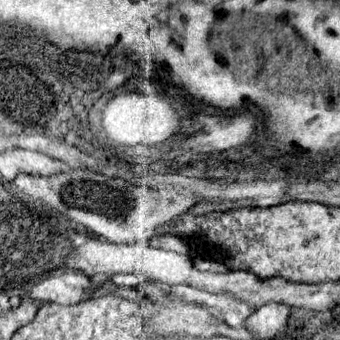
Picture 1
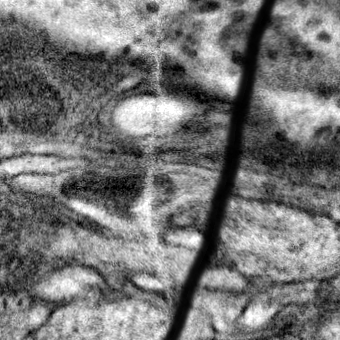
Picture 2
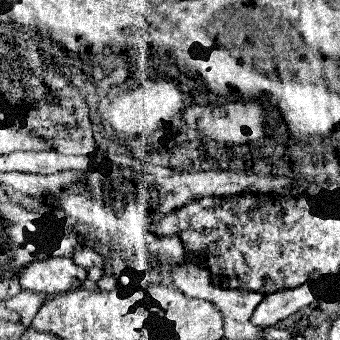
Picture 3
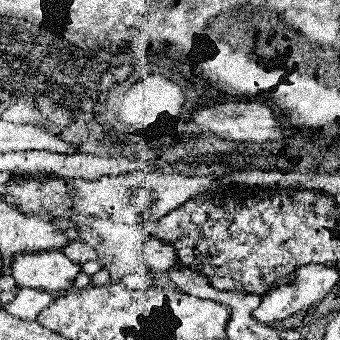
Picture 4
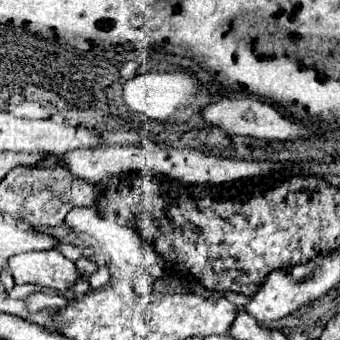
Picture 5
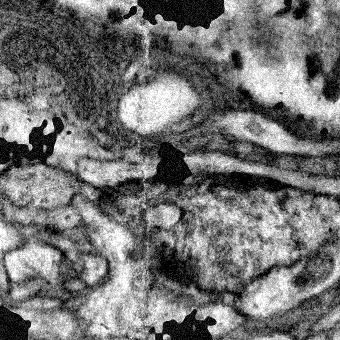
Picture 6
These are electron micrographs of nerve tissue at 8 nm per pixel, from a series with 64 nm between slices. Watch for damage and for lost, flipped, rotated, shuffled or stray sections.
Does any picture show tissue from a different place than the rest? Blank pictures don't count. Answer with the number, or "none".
none

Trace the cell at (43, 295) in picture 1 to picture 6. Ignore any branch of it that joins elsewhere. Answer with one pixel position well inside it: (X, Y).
(35, 259)

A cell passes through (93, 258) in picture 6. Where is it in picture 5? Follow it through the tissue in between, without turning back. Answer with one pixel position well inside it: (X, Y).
(98, 279)

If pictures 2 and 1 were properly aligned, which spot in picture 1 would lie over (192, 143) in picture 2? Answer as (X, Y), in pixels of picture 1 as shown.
(177, 151)

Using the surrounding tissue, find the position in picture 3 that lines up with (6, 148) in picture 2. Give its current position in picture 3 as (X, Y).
(0, 142)

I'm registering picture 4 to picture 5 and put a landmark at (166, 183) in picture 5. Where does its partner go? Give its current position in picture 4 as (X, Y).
(167, 186)

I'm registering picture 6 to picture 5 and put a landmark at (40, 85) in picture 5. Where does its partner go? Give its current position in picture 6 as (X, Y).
(50, 75)

